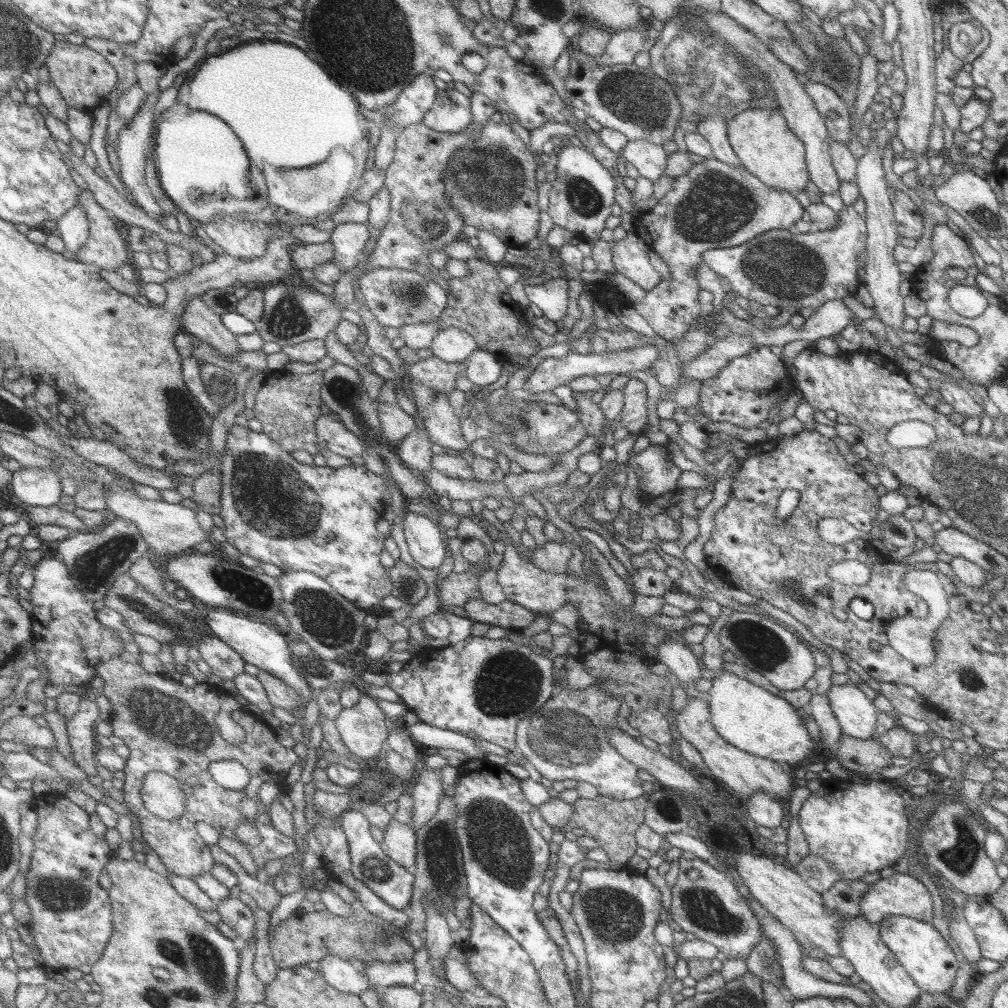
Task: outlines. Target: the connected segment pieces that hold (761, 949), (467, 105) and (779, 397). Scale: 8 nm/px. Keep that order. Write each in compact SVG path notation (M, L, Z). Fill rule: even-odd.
M762 937L745 958L747 972L757 976L763 982L769 982L786 990L783 986L782 969L777 957L775 944L766 937Z
M440 89L435 107L423 120L432 130L454 135L467 130L474 120L472 97L457 89Z
M757 346L744 356L736 357L730 361L716 377L703 381L699 392L700 412L714 422L727 422L744 429L756 428L768 418L768 411L778 404L785 402L790 390L795 388L795 382L791 378L787 363L782 357L770 351L769 346Z

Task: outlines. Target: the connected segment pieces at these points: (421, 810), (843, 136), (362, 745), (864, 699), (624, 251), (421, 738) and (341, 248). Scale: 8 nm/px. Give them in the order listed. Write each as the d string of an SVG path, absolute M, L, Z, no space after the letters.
M426 769L421 772L412 794L415 796L415 822L412 825L416 830L425 827L437 814L447 786L438 770Z
M808 79L803 87L824 119L829 138L834 142L848 144L851 136L851 112L847 104L829 86Z
M365 694L358 705L344 708L335 721L353 754L364 760L380 759L391 738L391 729L378 699Z
M832 685L826 694L844 735L865 739L875 733L879 710L858 685Z
M628 233L622 241L615 245L612 241L611 244L613 266L618 274L622 274L646 292L652 291L662 282L660 272L650 263L649 246L635 233Z
M424 721L407 728L413 739L420 745L438 749L452 748L464 752L469 760L482 760L487 756L481 751L476 738L470 738L459 732L438 728Z
M345 223L335 228L332 242L335 244L335 262L340 265L342 272L352 272L366 246L370 244L370 228L368 223Z

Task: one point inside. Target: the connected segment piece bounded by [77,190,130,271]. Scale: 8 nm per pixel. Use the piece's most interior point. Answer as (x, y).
(106, 248)

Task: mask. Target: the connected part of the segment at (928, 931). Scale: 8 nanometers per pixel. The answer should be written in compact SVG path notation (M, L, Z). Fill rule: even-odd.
M887 916L881 920L878 929L884 944L923 993L950 993L958 970L958 960L948 942L932 923L907 916Z

